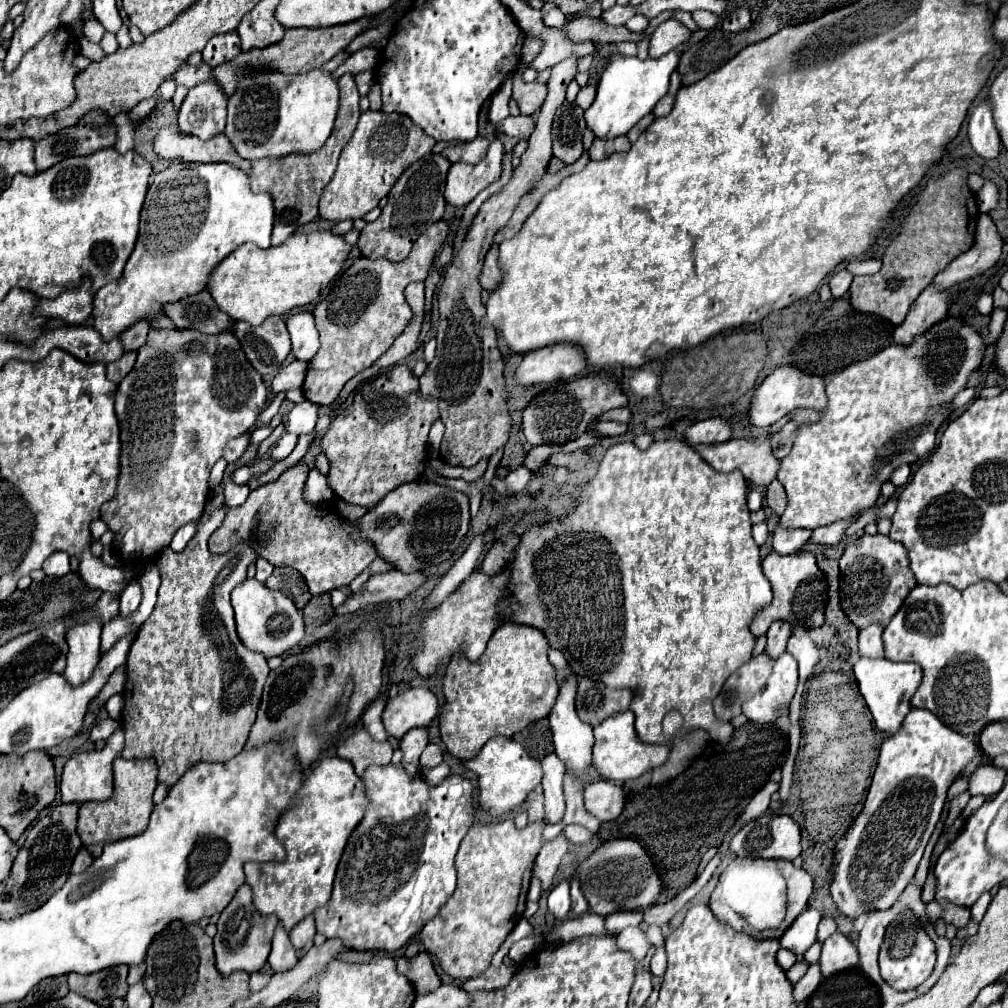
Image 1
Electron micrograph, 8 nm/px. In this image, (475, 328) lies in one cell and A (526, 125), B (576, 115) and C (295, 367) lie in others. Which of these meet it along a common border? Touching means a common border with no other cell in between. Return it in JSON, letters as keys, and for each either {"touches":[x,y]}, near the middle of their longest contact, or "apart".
{"A":{"touches":[532,130]},"B":{"touches":[551,127]},"C":"apart"}

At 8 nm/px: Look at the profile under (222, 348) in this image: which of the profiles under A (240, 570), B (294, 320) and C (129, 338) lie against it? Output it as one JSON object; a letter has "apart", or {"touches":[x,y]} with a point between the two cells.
{"A":{"touches":[160,551]},"B":"apart","C":{"touches":[146,339]}}

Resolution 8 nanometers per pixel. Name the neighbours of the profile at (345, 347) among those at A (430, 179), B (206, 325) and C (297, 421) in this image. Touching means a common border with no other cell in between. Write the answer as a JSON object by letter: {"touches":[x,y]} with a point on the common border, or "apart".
{"A":{"touches":[410,250]},"B":"apart","C":{"touches":[312,402]}}

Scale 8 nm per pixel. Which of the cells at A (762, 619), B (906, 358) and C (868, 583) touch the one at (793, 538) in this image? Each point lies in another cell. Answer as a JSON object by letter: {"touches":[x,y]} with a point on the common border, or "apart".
{"A":{"touches":[786,554]},"B":{"touches":[793,528]},"C":"apart"}

